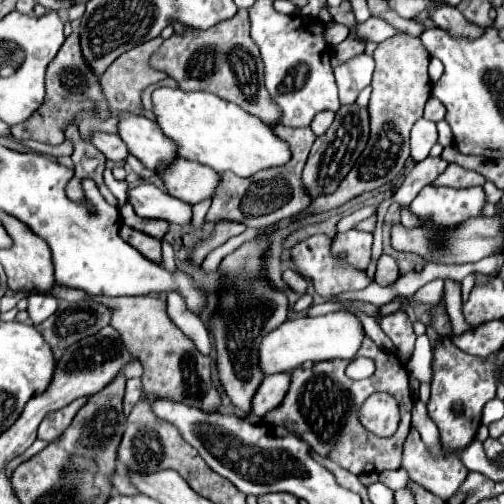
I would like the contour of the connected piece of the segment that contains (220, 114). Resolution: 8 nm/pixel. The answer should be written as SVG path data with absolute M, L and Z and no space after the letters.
M160 87L152 93L152 101L156 123L178 145L184 159L208 165L220 173L234 171L240 177L250 177L260 169L282 167L292 159L288 143L274 135L270 125L212 93L184 93L180 89Z

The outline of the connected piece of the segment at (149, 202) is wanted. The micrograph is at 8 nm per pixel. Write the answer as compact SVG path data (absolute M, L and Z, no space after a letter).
M142 183L128 191L128 201L132 201L136 215L148 219L164 219L176 225L188 225L192 221L192 205L160 191L152 183Z

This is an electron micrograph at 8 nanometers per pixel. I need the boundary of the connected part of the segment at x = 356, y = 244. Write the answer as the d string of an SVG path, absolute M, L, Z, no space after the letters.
M350 229L346 233L336 233L332 249L334 253L350 253L350 261L354 267L366 269L370 261L372 233L364 233L358 229Z

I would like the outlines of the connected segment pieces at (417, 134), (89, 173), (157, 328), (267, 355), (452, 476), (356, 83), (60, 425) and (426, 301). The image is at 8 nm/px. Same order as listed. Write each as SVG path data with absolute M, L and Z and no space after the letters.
M420 119L420 123L412 127L412 139L410 139L410 155L412 155L412 159L414 161L426 159L436 141L438 141L436 123L432 123L428 119Z
M68 127L66 131L66 139L74 141L74 153L72 153L72 161L74 161L74 171L76 171L76 177L82 179L82 177L90 177L94 179L94 183L98 185L102 197L116 207L116 197L108 191L108 187L104 185L104 163L106 163L106 157L92 145L92 143L84 143L80 139L80 133L76 127Z
M56 285L56 291L52 291L56 299L64 301L82 301L82 299L94 299L104 305L114 307L114 315L110 325L124 335L124 343L136 351L136 357L144 365L144 393L146 397L166 399L184 403L188 407L198 407L204 413L220 413L220 391L212 383L210 363L212 359L202 355L196 345L172 323L172 319L166 313L166 301L158 299L156 295L144 295L144 297L90 297L84 295L84 291L68 291L66 287Z
M334 311L322 317L296 317L282 323L268 333L260 345L260 367L266 375L280 371L294 371L304 361L328 361L328 359L354 359L364 341L362 321L350 311Z
M416 429L410 431L404 443L402 467L410 473L412 481L444 501L452 499L468 477L468 469L462 465L462 461L458 461L458 457L450 455L434 459L428 453L426 445L420 443L420 435Z
M366 53L358 55L356 59L350 59L348 63L342 63L334 69L340 103L342 105L354 105L358 93L370 85L374 71L374 59Z
M80 397L76 401L72 401L68 407L60 409L60 411L54 411L52 415L48 415L42 423L40 423L40 429L38 429L38 439L44 439L44 441L56 441L68 427L68 423L72 423L74 415L78 413L78 409L88 401L88 397Z
M436 279L436 281L424 285L422 289L418 289L418 291L414 293L414 303L438 307L440 301L442 301L442 297L444 297L442 293L444 293L444 281L442 281L442 279Z

